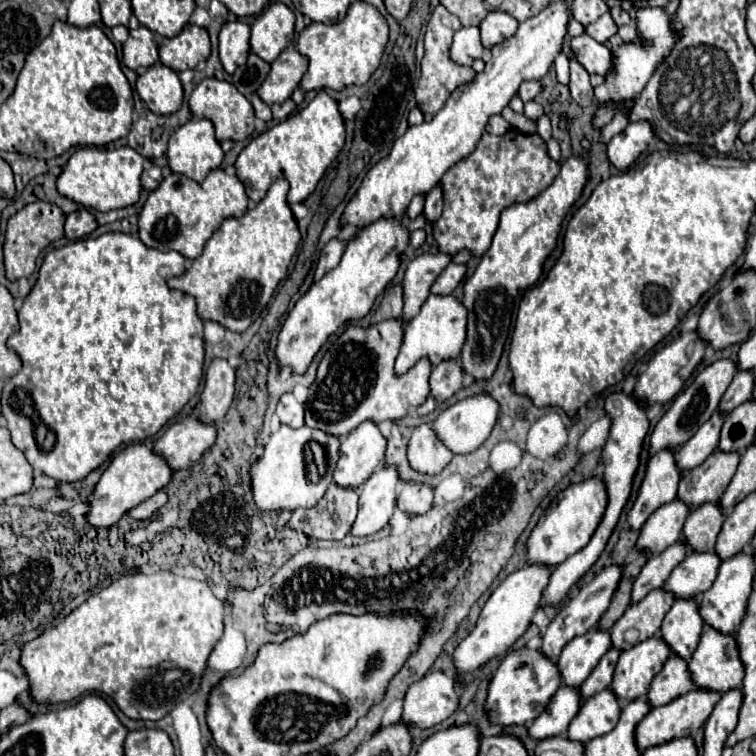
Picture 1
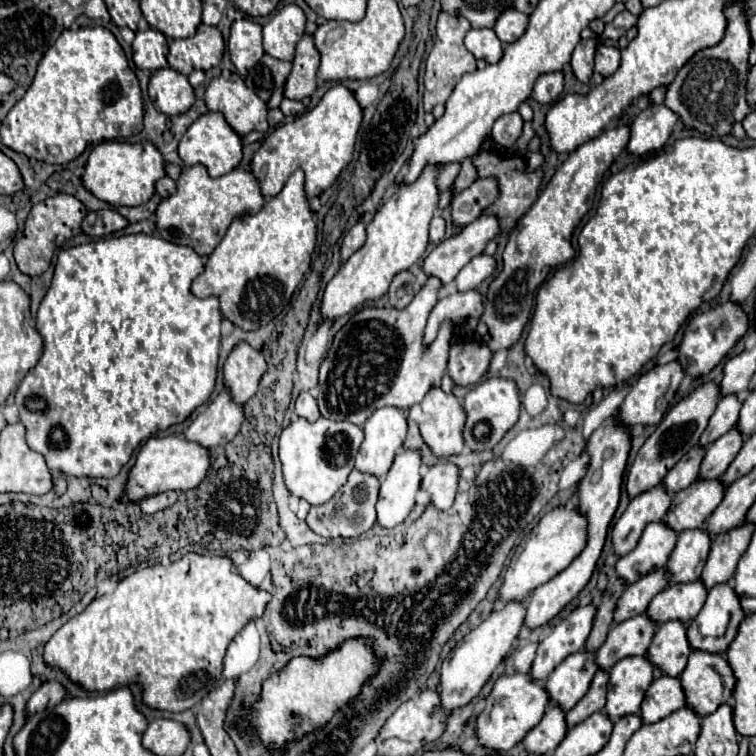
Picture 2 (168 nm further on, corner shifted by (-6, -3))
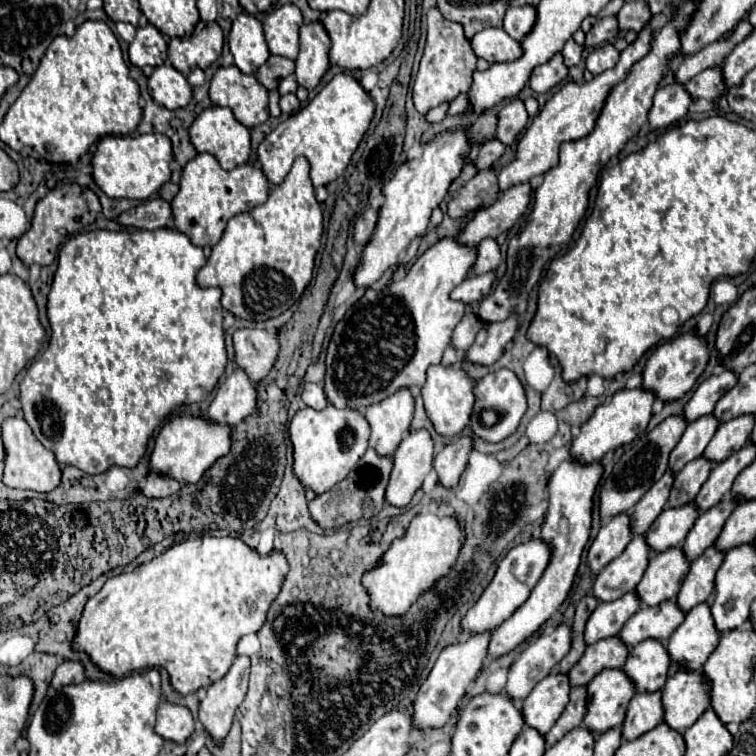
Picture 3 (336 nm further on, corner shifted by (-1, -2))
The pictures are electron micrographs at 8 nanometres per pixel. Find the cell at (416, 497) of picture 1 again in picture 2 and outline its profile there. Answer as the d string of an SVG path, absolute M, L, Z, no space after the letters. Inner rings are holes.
M440 462L428 468L426 476L422 478L422 488L426 488L432 496L432 504L440 510L452 506L454 496L458 492L460 470L454 462Z

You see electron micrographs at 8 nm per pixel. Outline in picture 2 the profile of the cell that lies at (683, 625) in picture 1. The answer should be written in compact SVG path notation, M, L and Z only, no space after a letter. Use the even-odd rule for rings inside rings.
M672 620L656 630L646 658L660 674L676 678L682 674L682 668L686 668L688 654L690 644L686 644L686 628L682 622Z

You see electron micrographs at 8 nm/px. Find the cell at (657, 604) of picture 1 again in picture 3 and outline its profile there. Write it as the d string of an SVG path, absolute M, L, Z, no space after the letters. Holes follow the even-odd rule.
M619 635L601 639L601 643L587 645L579 663L569 671L571 687L587 685L597 673L601 673L601 669L623 667L627 657L629 657L629 647L621 643Z

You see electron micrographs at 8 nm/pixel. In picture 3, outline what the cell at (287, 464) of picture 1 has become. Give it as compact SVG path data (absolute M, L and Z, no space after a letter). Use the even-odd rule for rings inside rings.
M329 405L323 411L315 411L311 407L303 407L289 423L289 439L293 445L293 475L301 479L305 489L313 489L321 495L343 481L367 451L369 423L359 411L351 409L335 409Z

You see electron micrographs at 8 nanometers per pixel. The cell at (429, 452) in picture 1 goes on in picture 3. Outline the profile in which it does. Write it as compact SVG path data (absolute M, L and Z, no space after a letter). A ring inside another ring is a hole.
M435 365L429 367L427 371L427 381L421 389L423 395L423 403L425 403L425 413L433 425L433 429L441 435L441 437L457 437L461 435L461 431L467 427L471 411L473 411L473 381L467 377L465 371L461 369L453 369L453 367L443 367L443 365Z

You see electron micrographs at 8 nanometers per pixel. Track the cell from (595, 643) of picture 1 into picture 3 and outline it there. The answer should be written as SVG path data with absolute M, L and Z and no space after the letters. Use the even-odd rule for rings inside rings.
M551 673L541 679L521 705L525 723L541 733L547 733L567 707L569 691L569 675Z

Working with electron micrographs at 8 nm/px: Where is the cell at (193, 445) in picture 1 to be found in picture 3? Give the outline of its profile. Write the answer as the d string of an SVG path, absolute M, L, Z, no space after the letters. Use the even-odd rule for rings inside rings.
M235 369L233 375L227 377L217 389L217 395L203 419L217 425L237 427L237 423L241 423L253 411L255 393L255 385L247 379L247 375L241 369Z

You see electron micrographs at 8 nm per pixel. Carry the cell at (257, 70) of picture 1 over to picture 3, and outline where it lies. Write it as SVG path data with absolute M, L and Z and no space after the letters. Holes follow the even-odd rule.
M271 55L267 59L267 63L261 65L253 75L267 91L275 91L279 81L283 77L291 75L293 71L295 71L295 63L291 59L285 59L285 57L279 57L279 55Z

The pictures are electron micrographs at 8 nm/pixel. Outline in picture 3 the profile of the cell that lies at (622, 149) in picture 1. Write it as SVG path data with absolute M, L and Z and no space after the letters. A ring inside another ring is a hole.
M671 83L659 89L653 97L653 107L649 109L649 127L655 129L667 129L675 121L687 115L691 105L689 93L683 89L683 85Z

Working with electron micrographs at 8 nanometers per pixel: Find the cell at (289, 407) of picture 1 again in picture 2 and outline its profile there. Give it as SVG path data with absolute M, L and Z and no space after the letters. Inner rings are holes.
M300 392L294 408L296 408L296 414L298 416L306 416L308 420L318 420L320 418L318 404L316 404L316 400L308 392Z

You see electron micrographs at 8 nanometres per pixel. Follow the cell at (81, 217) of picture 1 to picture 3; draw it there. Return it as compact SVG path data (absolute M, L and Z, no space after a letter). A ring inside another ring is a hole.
M149 199L143 205L115 217L119 225L137 229L161 229L171 225L171 207L163 199Z

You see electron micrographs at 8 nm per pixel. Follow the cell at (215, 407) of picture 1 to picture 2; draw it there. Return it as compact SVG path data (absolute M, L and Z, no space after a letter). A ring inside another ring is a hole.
M238 342L224 364L226 388L230 388L234 400L244 404L258 390L266 370L268 364L262 356L262 350L252 348L248 342Z

